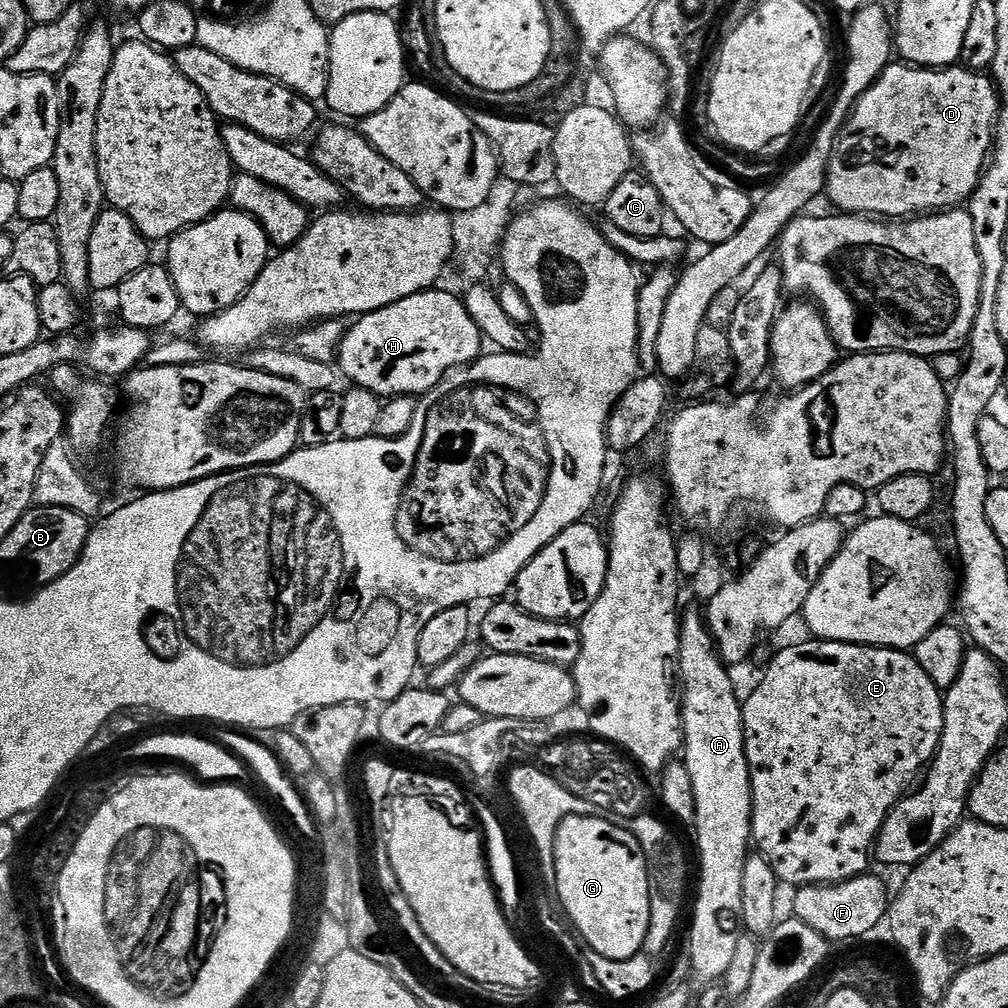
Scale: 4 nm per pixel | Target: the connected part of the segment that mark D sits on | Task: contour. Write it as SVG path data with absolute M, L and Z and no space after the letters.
M903 62L889 63L884 73L876 79L856 101L851 116L844 123L844 128L836 138L836 145L828 163L829 178L826 196L832 199L833 209L844 214L863 214L869 218L912 218L917 214L935 214L945 210L956 210L967 205L969 198L978 186L992 150L992 138L996 131L996 119L1000 113L1000 94L991 75L983 71L972 71L963 66L950 68L917 68Z

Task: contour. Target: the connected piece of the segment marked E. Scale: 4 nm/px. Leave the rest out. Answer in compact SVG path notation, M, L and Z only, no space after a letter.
M808 638L805 644L784 648L768 664L756 689L743 701L744 753L752 779L752 839L759 855L766 857L781 885L840 884L869 871L868 856L873 855L876 836L882 830L894 805L908 795L936 754L944 729L944 697L942 689L930 682L930 674L918 666L915 655L899 648L874 648L867 644L843 644L837 640Z

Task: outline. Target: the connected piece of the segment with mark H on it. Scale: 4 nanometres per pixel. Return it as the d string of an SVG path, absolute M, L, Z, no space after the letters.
M436 291L419 292L359 317L344 336L339 371L345 372L355 387L370 390L375 396L419 398L449 374L479 361L482 337L463 299Z

